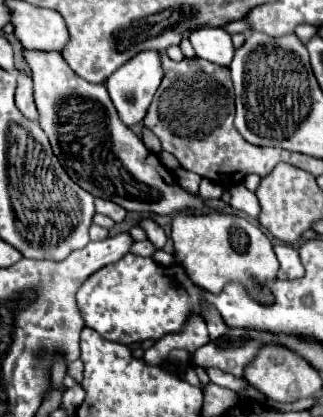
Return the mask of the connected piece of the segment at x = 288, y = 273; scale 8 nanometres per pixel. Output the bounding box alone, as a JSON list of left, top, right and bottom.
[273,244,303,280]

